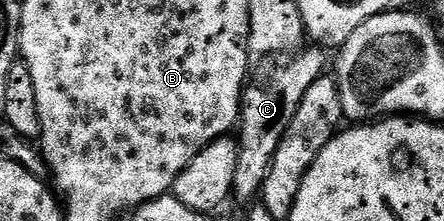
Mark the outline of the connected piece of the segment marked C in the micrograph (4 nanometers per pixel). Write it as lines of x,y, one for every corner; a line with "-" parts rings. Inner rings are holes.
318,47
310,48
314,49
303,48
297,56
287,60
290,62
267,85
251,84
243,92
242,111
236,126
238,163
234,180
235,198
250,203
261,194
272,167
272,159
276,159
276,151
280,148
280,139
284,139
284,131
288,131
288,123
292,123
296,115
296,107
300,107
300,99
304,99
304,91
308,91
308,87
312,87
312,83
323,76
326,57
322,53
325,52

